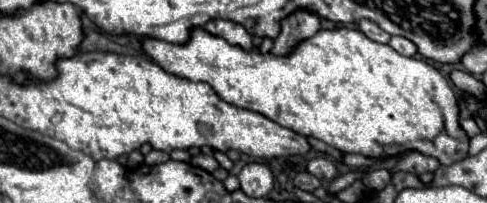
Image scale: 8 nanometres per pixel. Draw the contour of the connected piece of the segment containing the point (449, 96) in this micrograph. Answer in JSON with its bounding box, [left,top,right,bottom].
[143,27,469,167]

